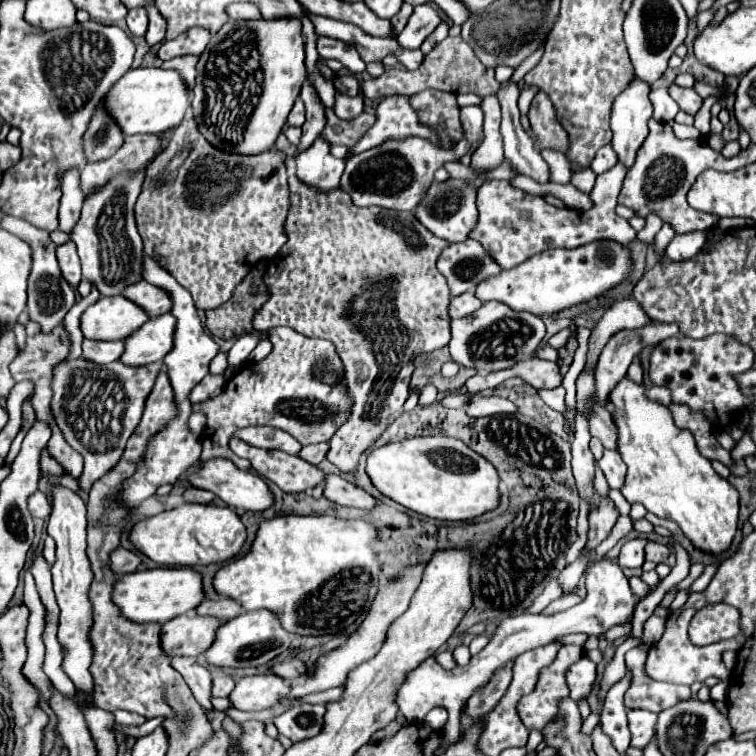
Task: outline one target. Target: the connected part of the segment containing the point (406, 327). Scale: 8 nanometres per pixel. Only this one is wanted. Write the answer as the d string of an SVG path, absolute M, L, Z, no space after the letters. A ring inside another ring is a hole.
M289 176L289 188L291 208L285 222L287 244L283 244L283 250L267 264L263 280L271 296L253 316L253 330L289 326L303 336L327 338L335 344L345 364L345 384L351 392L353 406L349 420L331 438L327 458L341 472L353 472L361 452L385 432L391 418L403 408L409 394L413 360L419 354L449 344L447 306L451 294L445 278L435 268L447 242L425 230L411 212L353 206L351 198L341 188L331 190L331 194L321 194L299 182L297 176ZM379 358L387 358L389 366L379 366Z

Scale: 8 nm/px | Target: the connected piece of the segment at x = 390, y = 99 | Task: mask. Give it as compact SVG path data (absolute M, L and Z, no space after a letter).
M399 94L385 96L377 104L375 116L377 116L375 124L367 130L367 134L363 134L363 138L359 138L359 142L353 148L349 148L347 158L363 150L375 148L391 138L401 140L408 136L421 136L437 146L437 134L429 126L419 124L417 114L409 104L409 96L399 96Z

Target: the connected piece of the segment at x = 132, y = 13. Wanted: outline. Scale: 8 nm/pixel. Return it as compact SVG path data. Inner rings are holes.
M133 8L127 14L127 28L133 36L145 36L147 32L147 12L145 8Z

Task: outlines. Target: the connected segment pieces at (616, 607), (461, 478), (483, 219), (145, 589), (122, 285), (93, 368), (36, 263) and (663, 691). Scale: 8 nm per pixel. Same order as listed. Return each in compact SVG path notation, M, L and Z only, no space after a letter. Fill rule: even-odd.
M587 550L585 578L587 578L587 598L583 602L579 602L577 606L573 606L573 608L569 608L565 612L553 614L553 616L521 614L521 616L505 618L499 624L499 628L497 628L495 636L491 638L491 642L485 646L483 652L479 652L477 656L471 658L469 666L455 668L455 670L445 670L435 660L435 656L423 660L417 666L417 670L411 670L411 674L407 674L407 678L403 680L403 686L399 686L399 692L397 692L399 712L407 718L407 722L419 724L419 722L423 722L425 714L431 708L443 706L449 712L449 722L445 726L447 746L443 746L443 750L439 750L439 754L443 754L455 742L455 738L459 738L459 712L465 706L465 702L471 698L471 694L475 694L479 688L483 688L489 682L489 678L493 678L493 674L499 668L503 668L507 662L515 660L519 654L523 654L527 650L549 644L549 642L557 640L559 636L573 634L573 632L585 632L585 634L599 636L599 634L605 634L611 626L631 620L639 598L635 598L631 594L629 582L625 578L623 570L619 568L619 564L599 558L595 554L595 550Z
M415 436L375 448L365 472L383 496L427 518L471 520L499 504L499 474L493 464L449 436Z
M623 164L613 166L609 172L597 176L591 190L591 200L595 206L591 210L578 211L572 208L555 208L547 204L541 196L527 194L521 188L515 188L509 180L487 180L479 186L477 192L477 226L471 230L469 238L477 240L501 268L511 268L527 258L543 252L545 248L577 248L595 240L611 240L627 246L635 238L635 230L627 220L615 214L617 196L621 192L625 178ZM565 211L565 222L561 222ZM549 224L549 226L547 226Z
M159 566L151 570L137 570L133 574L123 574L115 582L113 602L121 612L133 622L159 622L165 624L175 616L181 616L197 608L205 598L201 574L193 568L179 566Z
M145 170L133 176L117 176L97 194L87 196L81 218L71 234L79 258L83 258L83 278L87 278L101 296L117 296L143 278L143 244L133 218L133 206L141 192L143 178Z
M85 358L63 360L55 366L51 378L51 412L67 444L85 458L83 474L77 478L81 490L89 492L91 486L119 462L127 438L139 424L147 394L153 390L159 368L163 368L159 362L125 366L119 360L111 364L95 364Z
M15 216L3 218L1 228L9 230L11 234L25 240L33 250L33 268L31 268L31 276L29 276L29 290L27 290L27 296L29 296L27 298L27 314L29 314L31 322L37 322L41 326L43 334L49 334L57 324L63 322L63 316L75 304L75 292L71 290L67 280L61 276L61 270L57 266L55 244L51 242L47 230L39 230L33 224L23 222L23 220L15 218Z
M633 648L625 654L625 664L633 670L633 684L625 692L627 708L641 708L659 714L661 710L667 710L677 702L691 698L691 690L687 686L655 682L647 678L644 670L647 655L648 651L643 648Z

